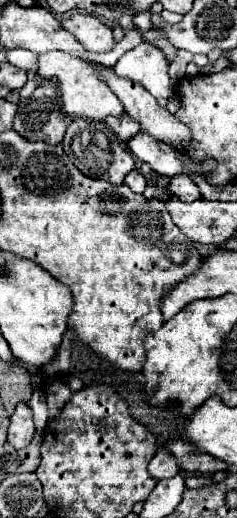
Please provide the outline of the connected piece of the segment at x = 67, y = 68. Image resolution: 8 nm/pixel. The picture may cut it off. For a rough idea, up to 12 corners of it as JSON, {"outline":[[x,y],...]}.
{"outline":[[39,54],[37,74],[57,84],[65,114],[121,116],[117,96],[89,64]]}

